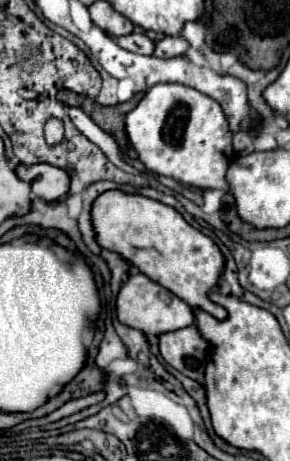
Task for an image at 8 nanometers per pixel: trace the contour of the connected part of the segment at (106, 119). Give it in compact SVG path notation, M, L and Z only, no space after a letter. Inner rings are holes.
M61 90L57 94L57 98L59 98L59 102L63 102L67 106L81 108L85 114L91 116L91 120L99 128L103 128L105 132L113 134L113 138L123 140L125 142L125 150L129 148L129 138L127 138L127 132L125 132L125 116L127 116L127 112L131 112L137 106L137 102L141 100L141 94L137 94L133 100L125 102L121 106L99 106L91 98L75 94L71 90Z

